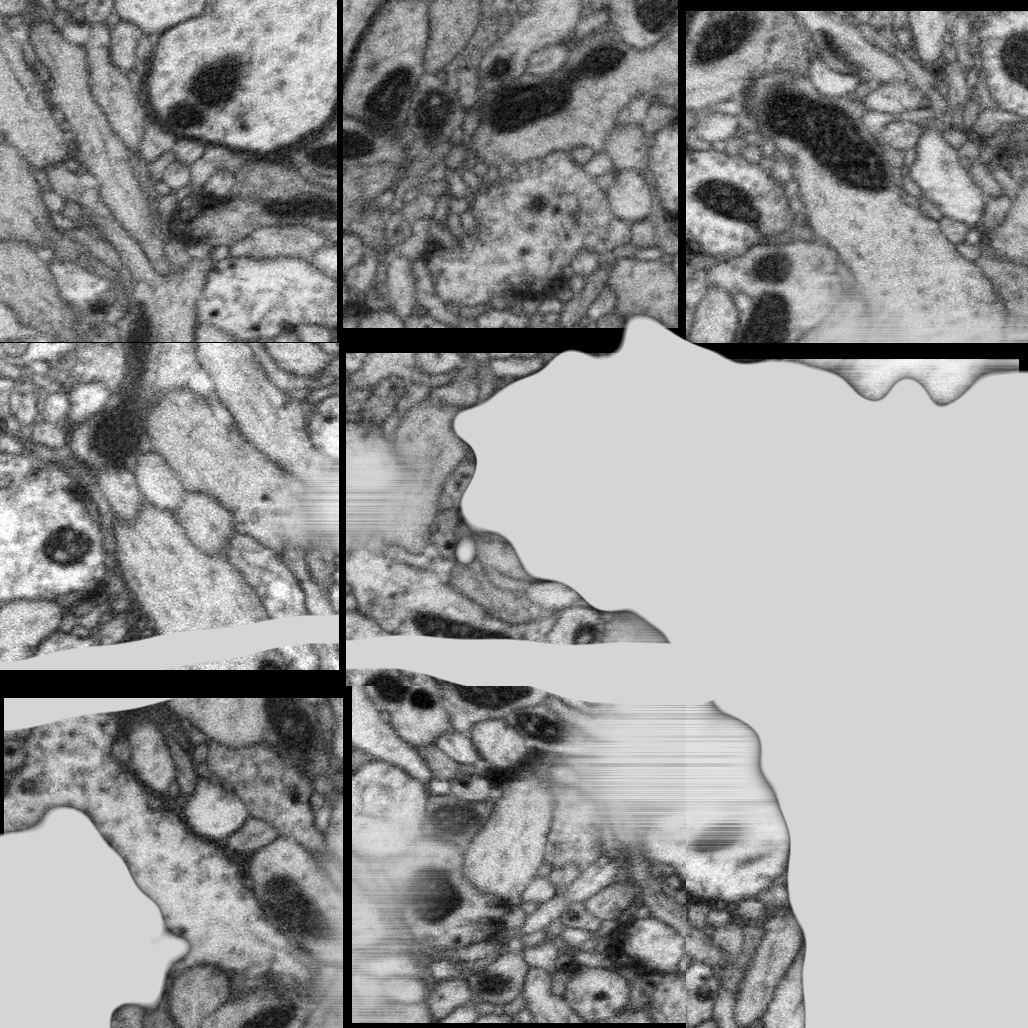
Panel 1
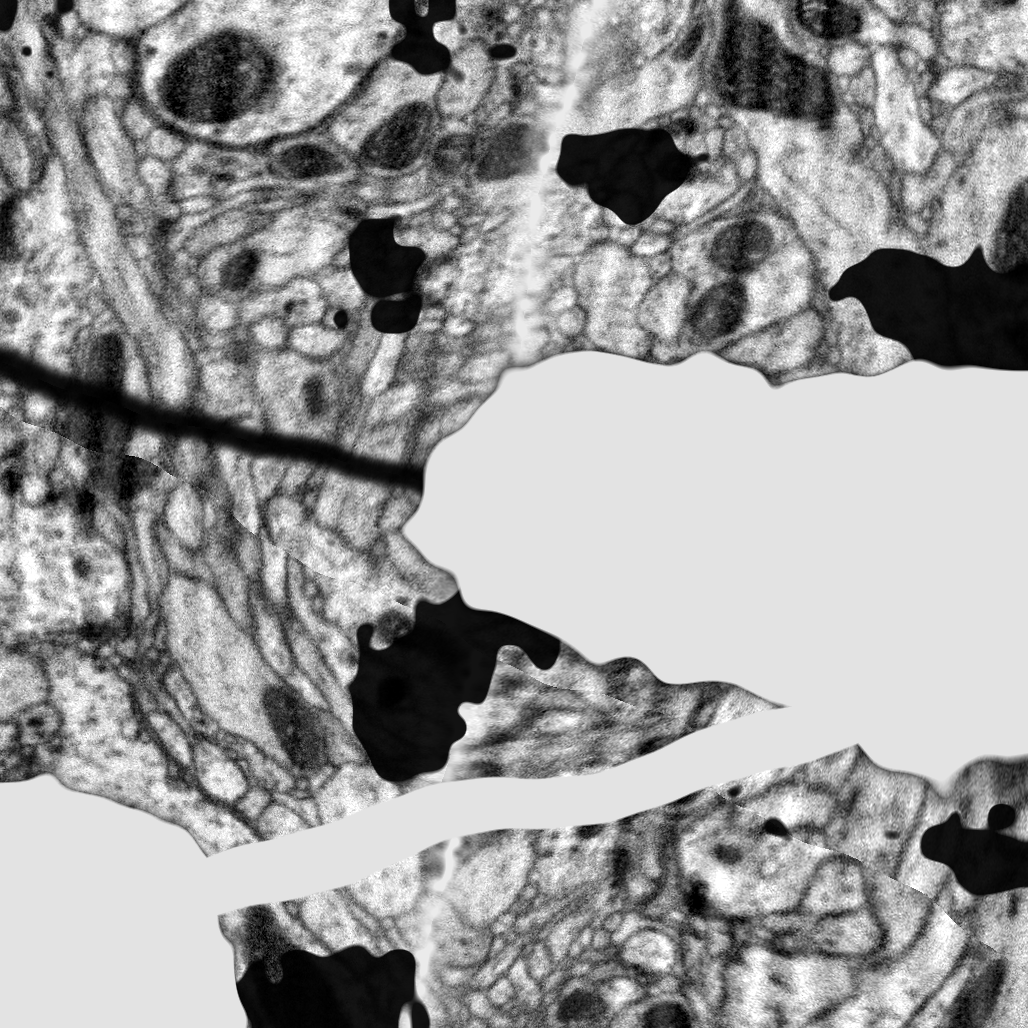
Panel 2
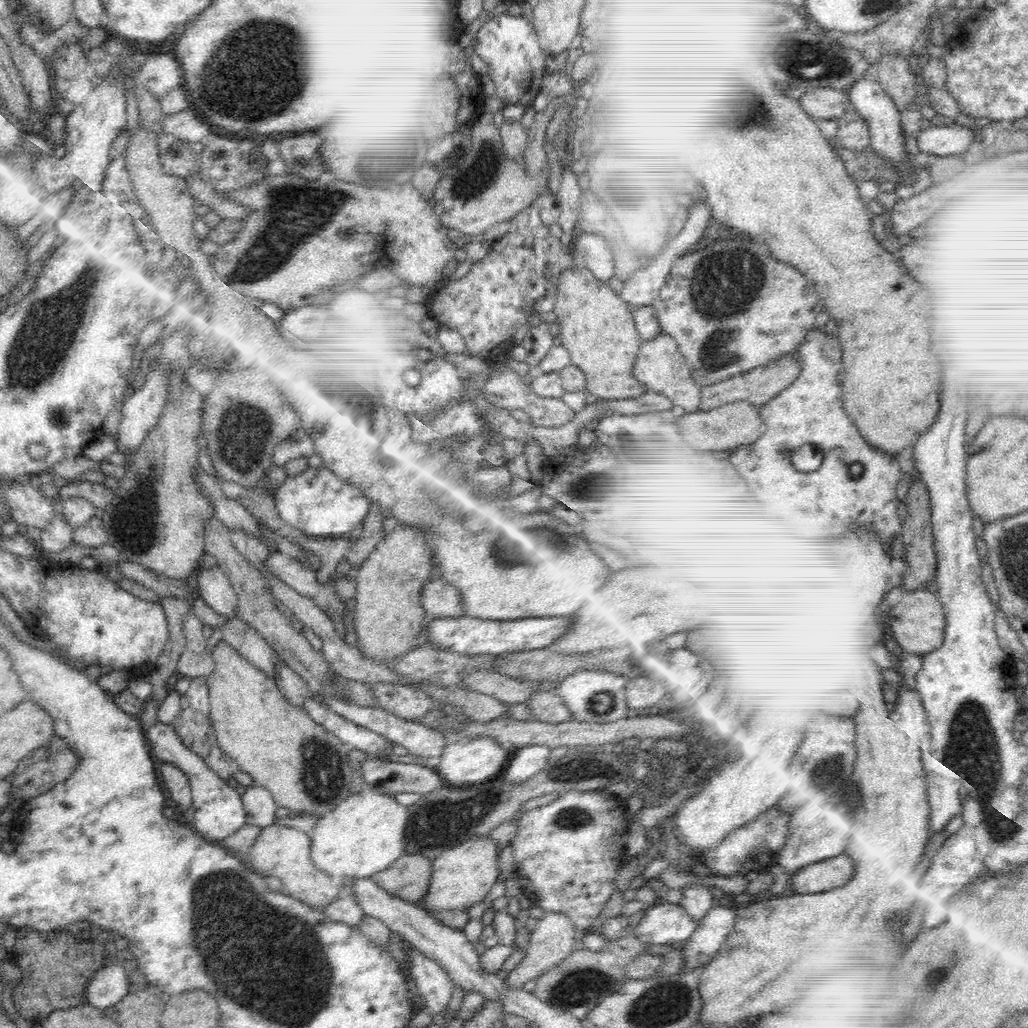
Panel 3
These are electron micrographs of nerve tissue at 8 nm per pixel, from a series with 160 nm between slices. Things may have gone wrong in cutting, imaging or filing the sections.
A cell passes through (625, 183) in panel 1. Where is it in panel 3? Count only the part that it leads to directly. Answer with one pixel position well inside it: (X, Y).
(595, 254)

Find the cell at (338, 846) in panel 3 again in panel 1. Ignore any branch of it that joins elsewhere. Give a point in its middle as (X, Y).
(380, 811)

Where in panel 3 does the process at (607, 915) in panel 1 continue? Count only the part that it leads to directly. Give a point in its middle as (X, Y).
(552, 941)

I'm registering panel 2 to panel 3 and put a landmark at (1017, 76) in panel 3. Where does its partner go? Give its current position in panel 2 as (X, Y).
(1013, 29)

